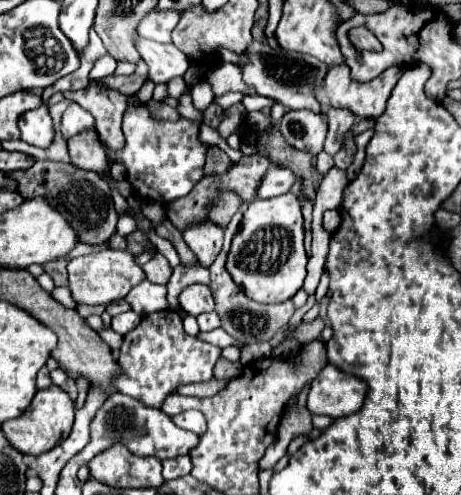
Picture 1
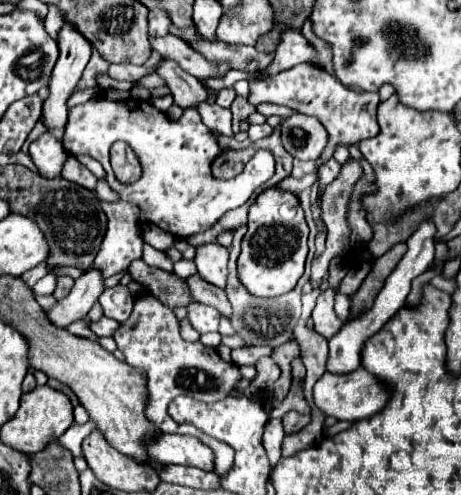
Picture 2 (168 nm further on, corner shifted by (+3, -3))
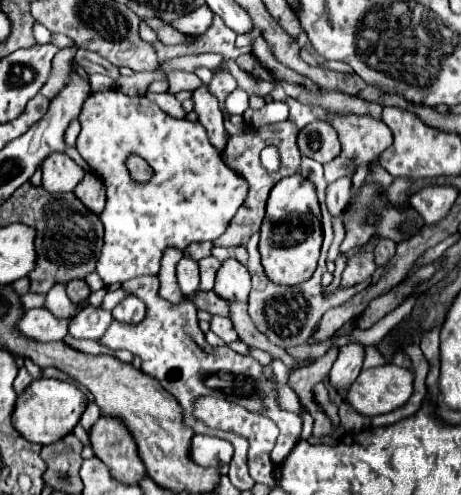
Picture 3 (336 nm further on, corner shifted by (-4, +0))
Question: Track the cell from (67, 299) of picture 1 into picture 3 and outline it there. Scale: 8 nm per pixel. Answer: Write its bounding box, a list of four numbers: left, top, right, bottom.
[22,293,46,309]

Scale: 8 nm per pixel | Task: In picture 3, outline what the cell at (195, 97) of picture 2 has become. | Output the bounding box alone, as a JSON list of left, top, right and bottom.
[192,85,226,151]

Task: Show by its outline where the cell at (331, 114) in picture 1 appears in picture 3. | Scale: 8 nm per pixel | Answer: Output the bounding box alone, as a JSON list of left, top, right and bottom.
[326,177,352,215]

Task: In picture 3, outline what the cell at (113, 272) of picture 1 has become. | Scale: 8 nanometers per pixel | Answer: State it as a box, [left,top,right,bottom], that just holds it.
[18,307,72,343]

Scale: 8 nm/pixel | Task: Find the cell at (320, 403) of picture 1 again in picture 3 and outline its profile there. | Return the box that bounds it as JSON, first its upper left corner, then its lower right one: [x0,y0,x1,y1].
[346,363,414,415]

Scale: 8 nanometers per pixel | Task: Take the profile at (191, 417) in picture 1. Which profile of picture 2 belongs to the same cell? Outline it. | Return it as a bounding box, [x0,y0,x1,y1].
[113,294,241,476]

